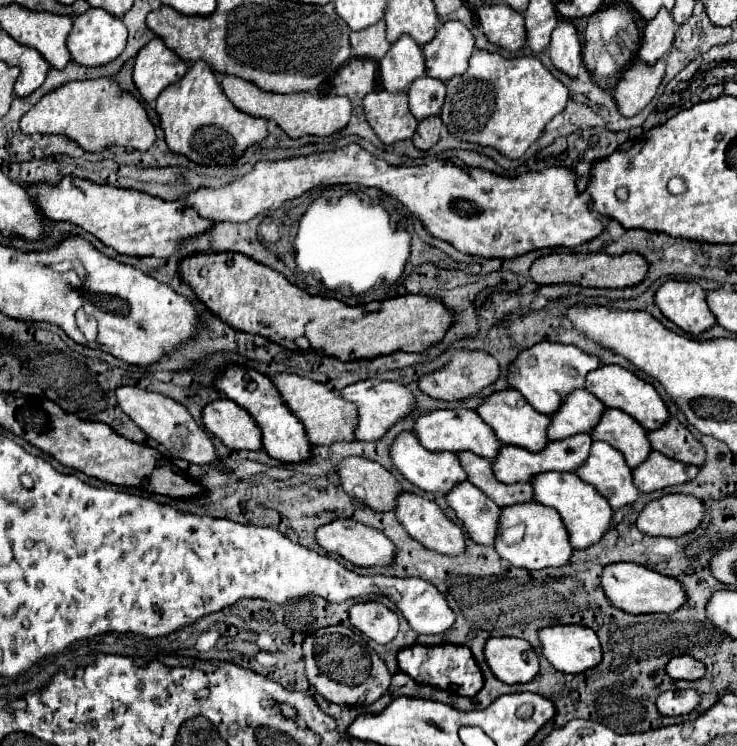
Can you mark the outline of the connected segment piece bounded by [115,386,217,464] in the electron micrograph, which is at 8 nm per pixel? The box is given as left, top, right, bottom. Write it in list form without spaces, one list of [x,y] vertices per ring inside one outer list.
[[[117,386],[115,390],[119,408],[153,440],[163,444],[173,458],[183,458],[191,464],[217,464],[215,448],[207,432],[191,418],[187,408],[163,394],[153,394],[133,386]]]

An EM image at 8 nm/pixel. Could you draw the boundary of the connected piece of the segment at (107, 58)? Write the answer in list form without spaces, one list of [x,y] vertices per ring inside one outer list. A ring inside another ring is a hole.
[[[89,8],[85,14],[77,16],[73,20],[73,30],[67,36],[67,48],[71,52],[71,58],[81,66],[103,66],[115,60],[125,50],[125,42],[127,42],[127,28],[121,22],[121,18],[111,16],[99,8]]]

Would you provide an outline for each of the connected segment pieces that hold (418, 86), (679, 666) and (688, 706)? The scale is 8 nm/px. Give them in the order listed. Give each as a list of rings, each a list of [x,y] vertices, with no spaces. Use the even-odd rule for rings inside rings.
[[[421,76],[409,86],[407,94],[409,94],[411,114],[417,120],[423,120],[423,118],[439,114],[445,100],[445,84],[435,78]]]
[[[687,654],[671,658],[669,664],[665,666],[665,670],[675,680],[697,680],[703,676],[703,664]]]
[[[671,690],[671,692],[659,694],[655,700],[657,710],[663,716],[689,714],[693,708],[697,708],[699,702],[701,702],[701,696],[697,690]]]

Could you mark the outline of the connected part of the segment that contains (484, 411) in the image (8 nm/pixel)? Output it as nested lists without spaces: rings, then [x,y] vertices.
[[[507,388],[507,390],[501,390],[501,392],[493,392],[475,410],[485,420],[485,424],[491,426],[491,430],[497,436],[497,440],[503,442],[503,444],[521,446],[521,448],[527,448],[531,452],[539,452],[547,444],[545,430],[549,426],[549,416],[537,412],[535,408],[531,408],[531,404],[527,404],[527,400],[513,388]]]

